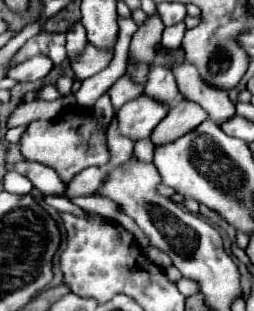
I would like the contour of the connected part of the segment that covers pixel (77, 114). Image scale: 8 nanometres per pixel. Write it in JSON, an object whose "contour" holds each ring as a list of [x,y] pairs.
{"contour":[[[70,108],[54,122],[30,122],[28,130],[22,134],[22,156],[26,160],[34,160],[54,168],[64,182],[70,182],[74,174],[84,170],[84,166],[106,166],[110,162],[110,154],[106,148],[106,138],[98,130],[96,116],[82,108]]]}

